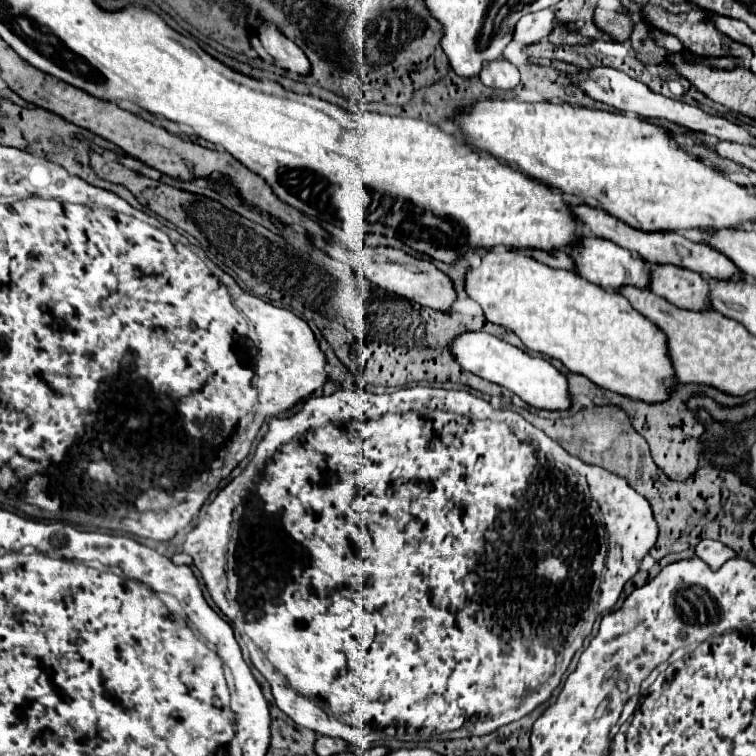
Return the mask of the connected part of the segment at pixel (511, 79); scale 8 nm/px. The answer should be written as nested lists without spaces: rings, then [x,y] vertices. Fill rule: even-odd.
[[[498,58],[498,60],[490,62],[490,64],[486,64],[486,68],[480,74],[480,80],[488,88],[512,90],[514,86],[518,86],[520,74],[518,74],[518,68],[514,64],[510,64],[508,60]]]

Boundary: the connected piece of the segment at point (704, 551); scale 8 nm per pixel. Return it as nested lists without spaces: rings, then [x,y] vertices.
[[[702,540],[696,546],[696,556],[700,560],[704,560],[710,568],[720,568],[726,560],[734,558],[736,554],[734,554],[734,550],[730,550],[728,546],[724,546],[718,540]]]

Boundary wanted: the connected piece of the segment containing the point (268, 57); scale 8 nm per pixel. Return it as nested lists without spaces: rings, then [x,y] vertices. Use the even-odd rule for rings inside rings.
[[[262,24],[262,28],[258,28],[258,34],[250,38],[250,44],[262,60],[300,76],[310,74],[310,62],[306,54],[276,28]]]

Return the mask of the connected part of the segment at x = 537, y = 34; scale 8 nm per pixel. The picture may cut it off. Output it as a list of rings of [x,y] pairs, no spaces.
[[[546,8],[534,14],[526,14],[516,24],[514,40],[520,44],[534,44],[542,38],[546,38],[554,28],[554,10]]]

